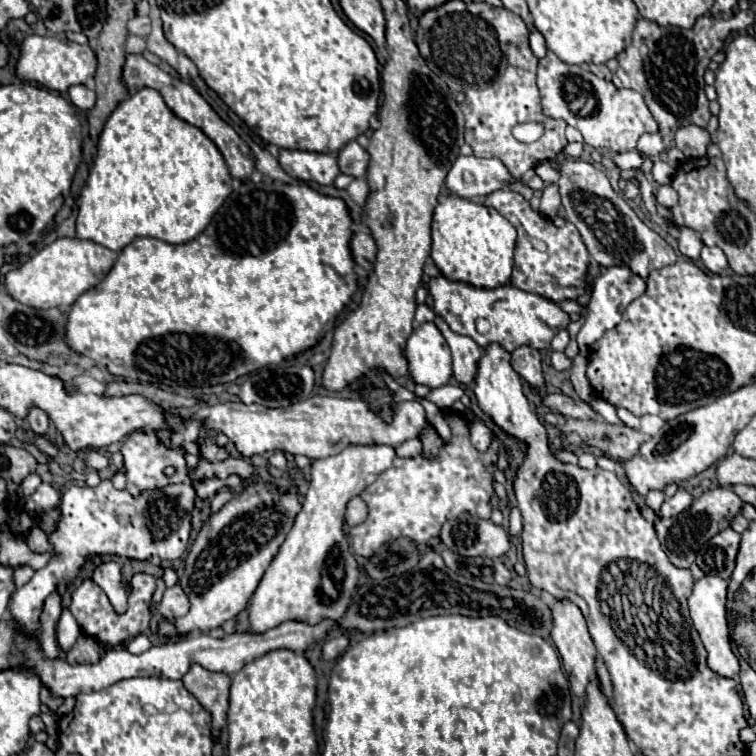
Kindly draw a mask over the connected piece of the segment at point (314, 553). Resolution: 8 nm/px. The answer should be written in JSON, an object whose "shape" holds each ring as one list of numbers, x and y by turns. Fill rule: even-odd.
{"shape":[[350,445,338,455,312,461,312,479,302,511,296,515,294,527,254,591,250,603,250,631,264,633,288,619,314,625,322,619,340,619,346,613,360,573,344,531,346,503,372,485,376,477,392,465,394,457,396,453,388,445],[328,565,338,565,338,581,332,581,332,597,326,601,326,593,322,595,322,569]]}

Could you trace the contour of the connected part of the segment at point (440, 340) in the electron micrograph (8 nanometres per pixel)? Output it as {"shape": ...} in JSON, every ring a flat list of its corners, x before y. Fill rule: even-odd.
{"shape":[[422,323,406,343,406,361,416,385,438,389,452,377,450,347,434,323]]}

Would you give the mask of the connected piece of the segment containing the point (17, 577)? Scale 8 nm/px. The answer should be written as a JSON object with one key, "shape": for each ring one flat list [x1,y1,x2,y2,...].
{"shape":[[28,565,18,566,13,574,13,580,16,587,21,587,26,584,34,575,34,571]]}

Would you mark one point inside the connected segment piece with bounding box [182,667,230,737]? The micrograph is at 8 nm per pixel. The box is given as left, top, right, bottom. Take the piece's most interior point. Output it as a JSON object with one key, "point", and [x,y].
{"point":[211,690]}

